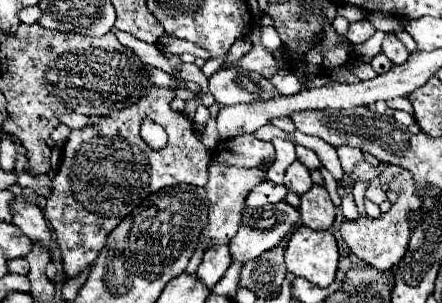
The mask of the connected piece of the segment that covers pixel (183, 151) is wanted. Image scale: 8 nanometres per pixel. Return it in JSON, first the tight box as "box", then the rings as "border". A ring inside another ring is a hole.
{"box":[44,87,210,279],"border":[[[152,87],[142,93],[136,105],[114,111],[96,125],[70,131],[62,149],[60,169],[54,177],[54,195],[46,199],[44,207],[62,253],[66,279],[78,277],[98,257],[110,229],[132,213],[144,197],[178,183],[206,185],[210,153],[194,135],[192,123],[170,107],[174,97],[172,87]],[[144,117],[166,127],[168,145],[162,151],[152,151],[140,139],[138,127]]]}

